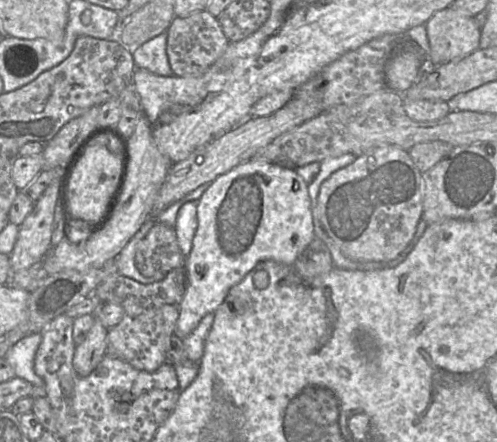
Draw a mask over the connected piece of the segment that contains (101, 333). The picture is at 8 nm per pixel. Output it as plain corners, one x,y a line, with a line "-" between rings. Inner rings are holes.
94,315
87,337
75,348
73,367
78,375
85,377
91,374
106,355
107,334
108,329

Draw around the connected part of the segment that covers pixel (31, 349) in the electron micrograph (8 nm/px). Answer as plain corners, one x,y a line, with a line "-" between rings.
42,333
28,335
8,349
5,360
12,366
15,376
34,386
32,397
46,396
44,381
34,371
34,359
42,341

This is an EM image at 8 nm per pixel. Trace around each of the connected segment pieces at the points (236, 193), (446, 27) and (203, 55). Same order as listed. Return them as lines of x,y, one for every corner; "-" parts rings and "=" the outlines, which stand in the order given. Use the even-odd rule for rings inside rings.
250,159
210,183
197,205
197,230
192,249
185,259
186,291
179,304
174,334
184,339
209,313
224,302
230,289
238,284
259,262
275,260
293,265
315,238
308,184
294,170
262,160
=
448,6
425,23
430,45
428,58
436,65
462,58
481,47
481,31
474,17
=
206,9
187,17
174,17
166,32
169,64
174,75
181,77
203,74
224,54
230,43
218,19

